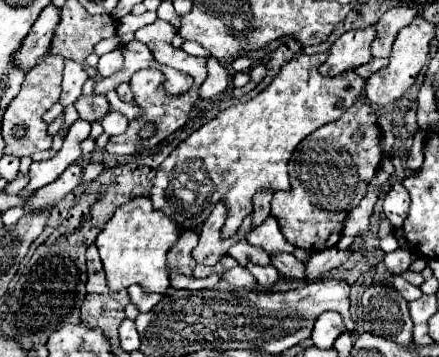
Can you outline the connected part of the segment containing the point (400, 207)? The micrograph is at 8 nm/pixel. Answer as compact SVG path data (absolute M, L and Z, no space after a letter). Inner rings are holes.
M395 183L391 191L383 199L383 213L387 217L393 217L393 227L399 229L405 221L405 215L409 213L409 193L401 183Z

